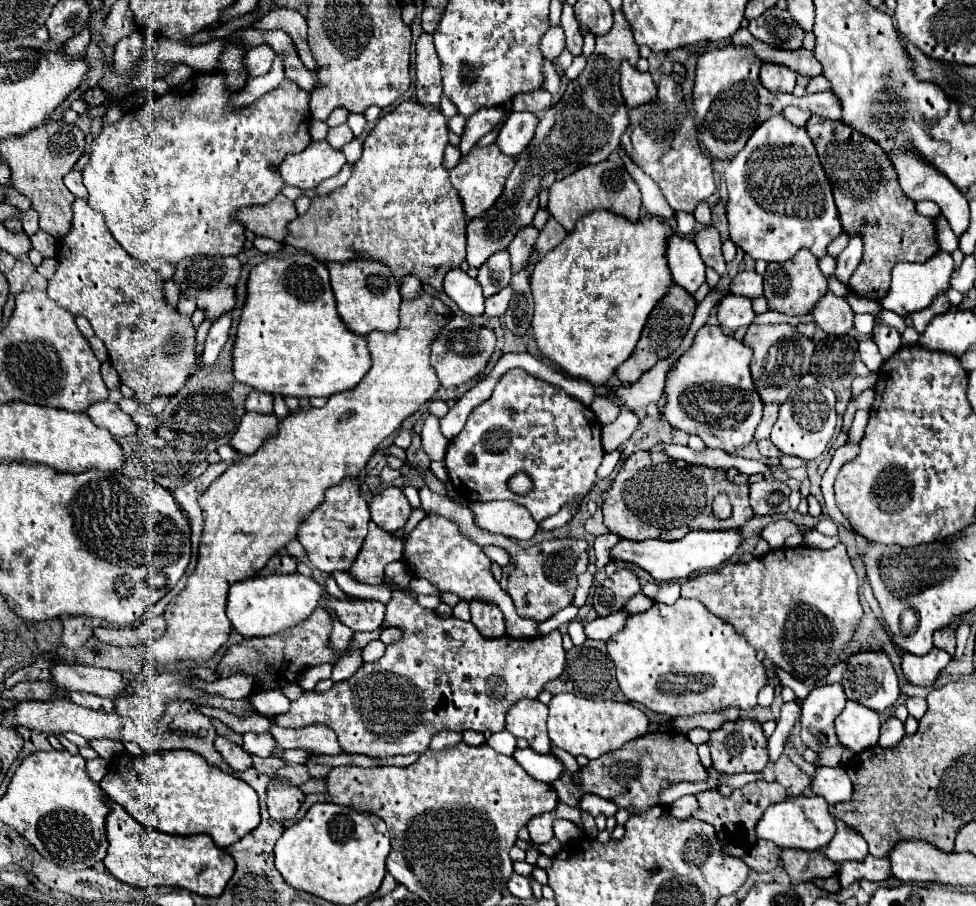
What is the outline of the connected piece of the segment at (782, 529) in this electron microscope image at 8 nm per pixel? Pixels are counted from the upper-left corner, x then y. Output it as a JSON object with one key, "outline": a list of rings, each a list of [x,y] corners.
{"outline":[[[776,520],[776,522],[770,522],[760,536],[770,544],[772,550],[778,550],[778,548],[784,546],[784,540],[788,536],[792,536],[796,530],[798,528],[790,520]]]}

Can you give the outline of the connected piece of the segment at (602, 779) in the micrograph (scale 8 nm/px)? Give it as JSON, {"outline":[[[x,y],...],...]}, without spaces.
{"outline":[[[656,732],[656,736],[646,734],[644,738],[632,740],[614,752],[606,752],[604,756],[590,760],[588,766],[580,768],[580,776],[582,776],[582,788],[576,788],[566,772],[554,784],[560,802],[568,806],[578,806],[580,794],[590,792],[616,802],[618,808],[634,808],[636,814],[642,814],[648,808],[658,806],[658,794],[662,788],[668,788],[670,784],[676,784],[680,780],[692,780],[692,782],[706,780],[708,772],[698,760],[696,746],[686,736],[682,734],[670,736]]]}

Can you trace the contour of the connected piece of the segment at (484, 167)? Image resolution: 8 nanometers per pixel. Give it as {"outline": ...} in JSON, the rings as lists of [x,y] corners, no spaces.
{"outline":[[[490,144],[486,148],[472,148],[472,152],[466,158],[462,158],[456,168],[450,170],[450,182],[462,198],[464,212],[466,212],[468,220],[480,216],[498,200],[498,196],[502,194],[506,176],[510,174],[512,168],[514,168],[514,158],[502,154],[498,150],[498,146]]]}

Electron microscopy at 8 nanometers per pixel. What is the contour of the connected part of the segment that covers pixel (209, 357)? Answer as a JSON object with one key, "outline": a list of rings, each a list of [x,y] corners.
{"outline":[[[220,316],[218,320],[214,320],[208,338],[204,342],[204,352],[202,352],[202,366],[210,366],[216,362],[222,346],[226,344],[228,336],[230,336],[230,324],[232,324],[232,316]]]}

